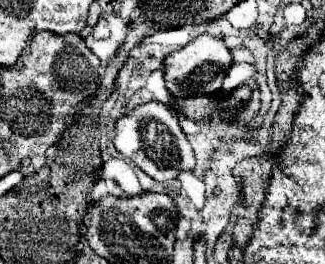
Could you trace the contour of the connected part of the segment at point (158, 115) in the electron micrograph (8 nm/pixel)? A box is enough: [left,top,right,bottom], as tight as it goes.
[114,101,196,183]

